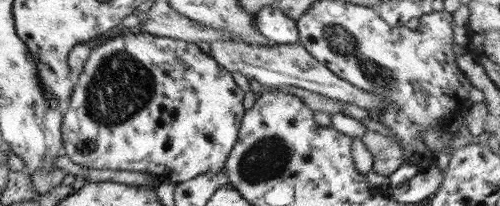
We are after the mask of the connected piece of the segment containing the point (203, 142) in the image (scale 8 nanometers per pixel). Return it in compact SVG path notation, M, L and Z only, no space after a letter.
M133 30L122 36L114 37L105 43L90 49L83 70L73 77L75 83L69 94L67 104L62 109L63 121L60 124L62 138L62 153L73 163L88 168L107 168L107 170L131 170L133 172L146 172L157 178L164 178L174 184L198 177L204 172L220 172L224 167L227 155L237 140L239 125L246 111L241 105L243 92L235 84L228 70L218 65L207 53L199 50L196 44L184 40L175 40L162 36Z

